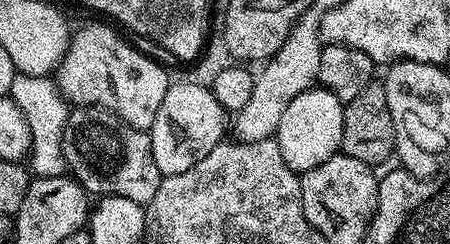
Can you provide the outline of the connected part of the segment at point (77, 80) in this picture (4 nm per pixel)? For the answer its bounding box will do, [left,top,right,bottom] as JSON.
[56,22,172,131]

